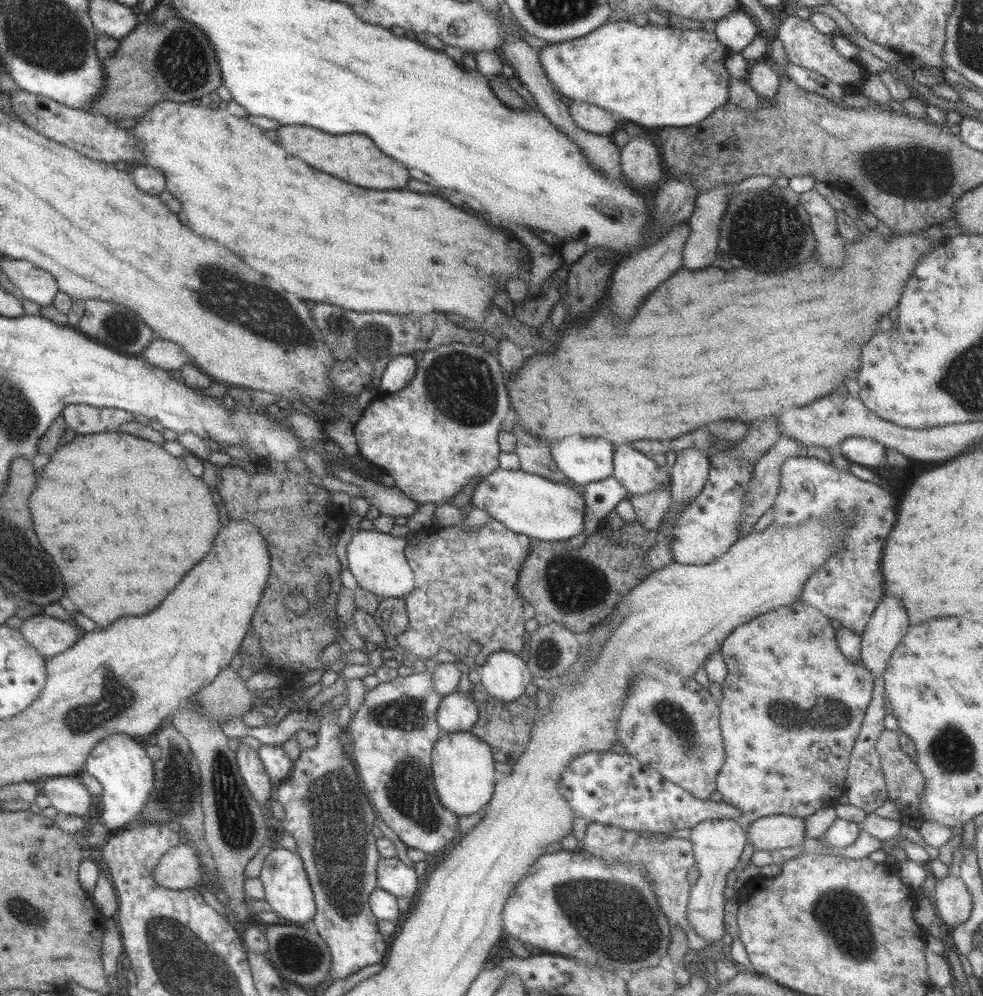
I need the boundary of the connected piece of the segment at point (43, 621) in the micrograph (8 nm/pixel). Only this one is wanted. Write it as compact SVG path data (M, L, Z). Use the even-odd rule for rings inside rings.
M44 613L31 615L22 621L18 630L27 644L43 654L45 659L63 652L81 636L75 626Z

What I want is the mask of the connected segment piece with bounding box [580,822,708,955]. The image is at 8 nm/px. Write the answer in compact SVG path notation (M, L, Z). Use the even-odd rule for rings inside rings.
M589 822L581 841L581 848L589 855L599 856L605 863L625 863L629 861L635 865L643 865L648 880L654 889L655 899L665 913L665 917L673 925L678 925L684 930L687 937L689 951L705 954L708 944L695 934L695 930L687 922L687 903L689 900L689 882L687 882L687 870L694 865L694 856L689 839L678 837L666 837L663 841L648 838L643 833L633 830L623 830L617 826L607 826L595 822Z

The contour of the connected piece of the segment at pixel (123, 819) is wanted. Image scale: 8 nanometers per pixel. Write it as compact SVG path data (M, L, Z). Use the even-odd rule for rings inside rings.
M123 733L105 736L88 753L84 772L101 784L99 809L103 812L100 813L99 822L107 826L110 832L127 827L148 804L154 782L154 761L147 757L146 751L133 738Z

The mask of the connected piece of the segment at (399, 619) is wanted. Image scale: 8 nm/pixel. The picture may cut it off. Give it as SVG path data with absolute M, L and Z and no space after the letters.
M381 597L372 617L384 634L390 634L395 637L405 630L408 624L404 598Z

